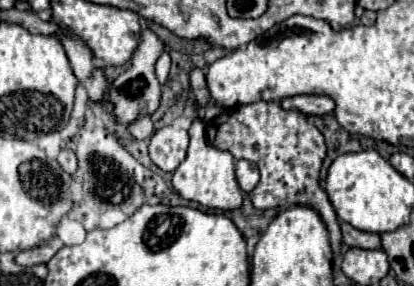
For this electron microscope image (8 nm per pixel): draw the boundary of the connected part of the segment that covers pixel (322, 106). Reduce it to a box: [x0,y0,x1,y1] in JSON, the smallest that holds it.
[280,95,334,115]

